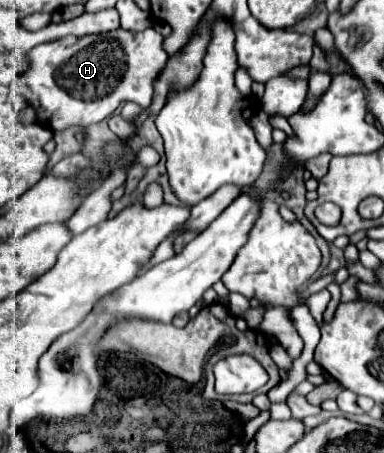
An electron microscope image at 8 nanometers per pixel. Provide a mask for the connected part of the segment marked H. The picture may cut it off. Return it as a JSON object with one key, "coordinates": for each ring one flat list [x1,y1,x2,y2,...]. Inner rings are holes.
{"coordinates":[[117,29,101,35,63,37,35,45,27,53,27,69,17,77,19,93,37,111,37,121,41,125,59,131,67,127,87,127,99,123,111,117,123,101,135,101,143,109,147,109,153,97,153,79,159,75,159,69,163,69,167,63,163,39,165,37,155,29,145,29,139,33]]}

